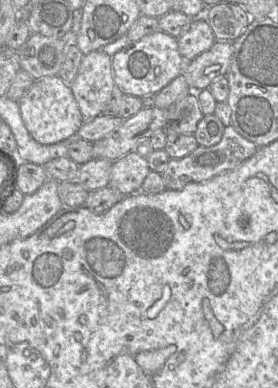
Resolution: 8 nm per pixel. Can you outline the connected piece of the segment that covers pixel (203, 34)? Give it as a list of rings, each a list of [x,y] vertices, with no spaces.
[[[200,16],[178,37],[178,50],[185,60],[191,61],[215,42],[216,38],[209,23]]]

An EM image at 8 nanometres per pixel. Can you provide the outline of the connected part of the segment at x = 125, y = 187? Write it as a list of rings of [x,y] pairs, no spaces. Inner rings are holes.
[[[132,151],[113,162],[109,185],[125,196],[138,193],[149,172],[147,159]]]

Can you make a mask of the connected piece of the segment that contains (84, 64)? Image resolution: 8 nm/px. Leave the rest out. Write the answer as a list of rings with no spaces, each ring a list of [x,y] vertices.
[[[102,50],[84,55],[70,87],[84,122],[101,115],[115,87],[112,57]]]

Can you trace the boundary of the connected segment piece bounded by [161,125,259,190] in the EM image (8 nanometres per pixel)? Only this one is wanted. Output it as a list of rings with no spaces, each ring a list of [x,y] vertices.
[[[226,126],[222,139],[213,146],[198,147],[182,158],[171,158],[167,168],[161,174],[166,189],[181,190],[189,183],[207,181],[226,171],[230,171],[240,166],[244,161],[252,157],[259,147],[252,141],[239,134],[232,126]]]

